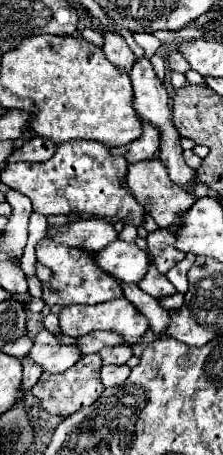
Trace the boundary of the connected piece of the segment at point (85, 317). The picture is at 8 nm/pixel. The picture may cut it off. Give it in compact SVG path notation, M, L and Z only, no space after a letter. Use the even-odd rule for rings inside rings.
M126 298L108 300L106 304L94 304L94 306L66 306L58 314L58 318L60 318L60 330L66 336L78 338L78 336L90 334L94 330L112 330L112 332L122 334L124 340L126 340L126 344L130 344L130 346L134 346L140 340L140 336L148 330L146 318Z

